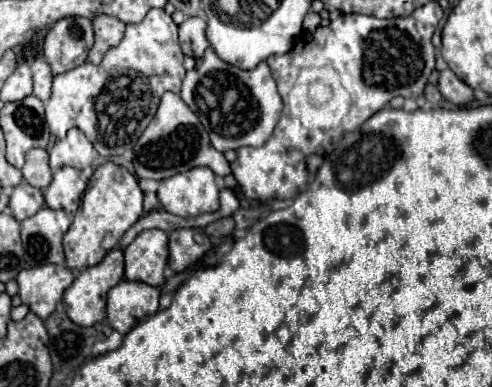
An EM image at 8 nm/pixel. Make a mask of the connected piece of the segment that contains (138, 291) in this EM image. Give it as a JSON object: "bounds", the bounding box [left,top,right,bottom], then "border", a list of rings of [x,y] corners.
{"bounds":[106,280,160,334],"border":[[[122,280],[108,292],[106,318],[108,324],[120,334],[130,332],[144,316],[158,310],[160,290],[144,282]]]}

